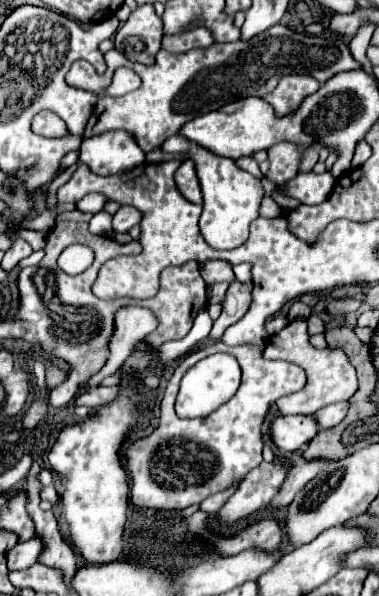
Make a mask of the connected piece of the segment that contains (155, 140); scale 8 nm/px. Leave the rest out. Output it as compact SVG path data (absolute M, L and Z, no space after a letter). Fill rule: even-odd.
M284 25L270 27L270 31L250 39L250 43L216 43L208 49L192 49L188 53L170 53L166 49L160 49L152 65L136 61L130 63L130 59L118 53L118 49L112 49L106 53L106 65L106 73L98 75L87 61L76 61L65 78L70 86L90 91L98 97L98 105L94 108L88 125L84 127L84 137L88 139L110 129L124 129L134 133L144 153L160 147L170 135L178 133L178 127L182 127L182 123L194 119L196 115L210 113L226 103L248 97L250 93L256 95L266 79L270 79L274 73L282 73L282 65L284 75L306 73L316 77L320 83L326 83L336 73L360 67L352 59L346 39L304 35ZM122 65L132 67L142 77L140 89L126 93L124 97L108 97L101 90L89 90L88 85L110 85L114 71Z

